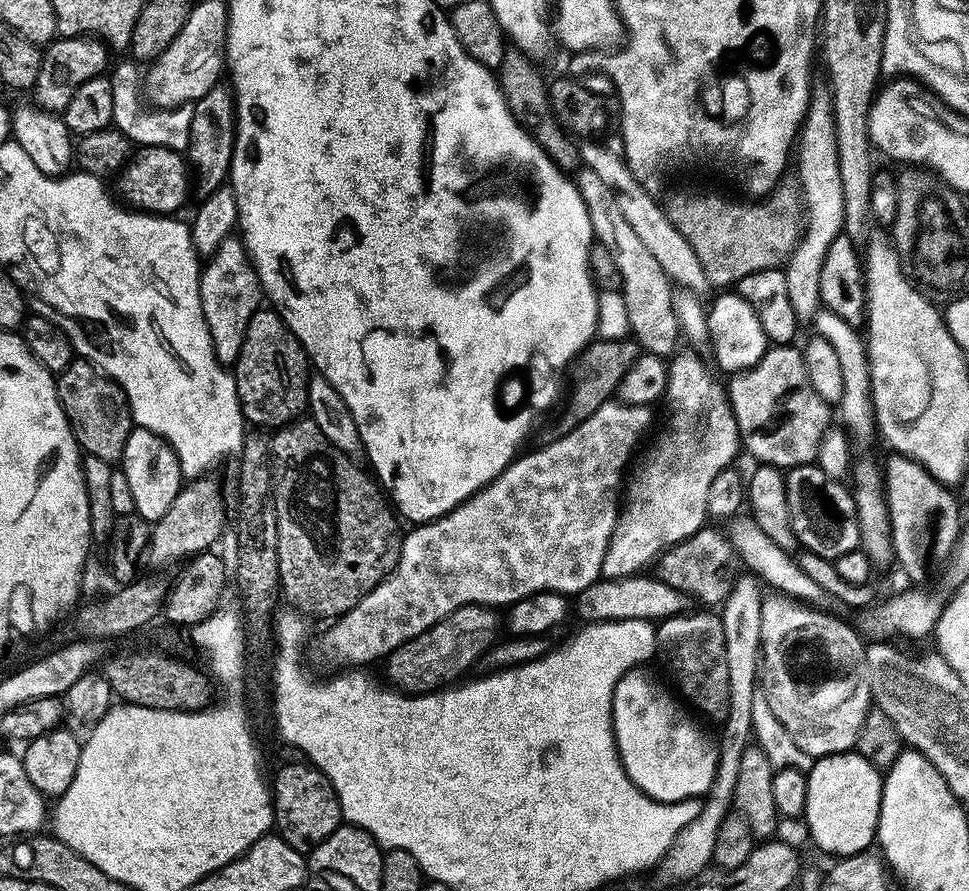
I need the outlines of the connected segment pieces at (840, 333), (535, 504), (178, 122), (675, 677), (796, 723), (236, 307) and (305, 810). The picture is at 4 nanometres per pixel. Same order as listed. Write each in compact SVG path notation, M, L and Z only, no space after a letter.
M825 308L817 309L812 319L813 331L820 335L837 351L838 362L841 365L843 392L842 398L836 405L840 411L839 423L848 433L849 441L853 451L860 454L867 450L873 438L876 438L876 427L874 420L874 408L870 394L871 382L869 378L869 364L866 352L865 339L861 333L848 322Z
M609 402L603 404L590 418L586 418L578 427L569 432L557 435L553 444L548 444L545 448L540 448L537 452L525 451L517 455L516 459L509 464L508 469L498 478L494 478L484 488L480 488L468 500L464 500L454 510L450 510L445 516L440 516L436 520L429 520L427 524L418 524L403 533L400 541L400 557L395 568L384 577L380 584L358 602L349 612L345 612L324 632L324 637L320 640L320 648L333 660L336 666L366 666L370 660L387 658L398 646L402 646L406 641L412 640L418 634L422 634L430 626L434 626L446 614L458 610L458 606L467 604L486 604L489 606L511 606L535 592L563 592L565 594L578 594L586 590L595 580L601 579L602 560L606 555L606 548L610 543L610 534L614 534L614 526L618 515L618 500L616 504L616 487L623 485L626 480L626 469L629 467L628 459L632 456L632 451L640 444L640 439L648 432L648 427L652 424L653 409L647 404L622 404L619 402Z
M135 63L120 64L110 72L114 114L112 124L120 133L127 136L133 145L143 147L168 147L183 153L190 142L191 104L179 104L176 108L154 108L146 103L142 95L142 72Z
M691 610L685 611L683 614L677 614L674 616L666 616L663 620L659 621L655 625L656 629L656 651L658 653L659 659L664 659L664 664L668 667L668 672L672 675L672 680L674 683L680 687L679 695L689 700L690 703L693 704L694 707L697 708L700 712L705 712L706 715L709 716L712 720L717 720L717 722L723 721L728 707L730 706L730 685L729 685L729 671L726 666L726 637L723 634L723 622L721 617L717 615L715 611L712 610L700 610L704 612L691 612Z
M772 594L763 601L762 610L762 632L759 659L759 683L765 694L766 701L774 715L782 722L782 726L789 731L791 738L806 754L813 758L822 756L833 756L839 752L851 752L856 747L856 739L862 730L862 722L867 718L870 709L873 707L872 699L872 676L868 673L868 649L865 641L860 641L860 636L844 620L839 620L839 615L829 614L827 611L817 607L805 606L801 601L791 596Z
M226 237L203 265L200 274L200 297L215 356L221 364L233 365L241 352L245 328L264 300L260 279L239 237Z
M284 764L276 772L276 784L271 785L270 791L274 797L274 828L275 831L288 843L302 854L311 854L335 828L341 827L342 817L338 794L325 772L320 771L315 764Z

